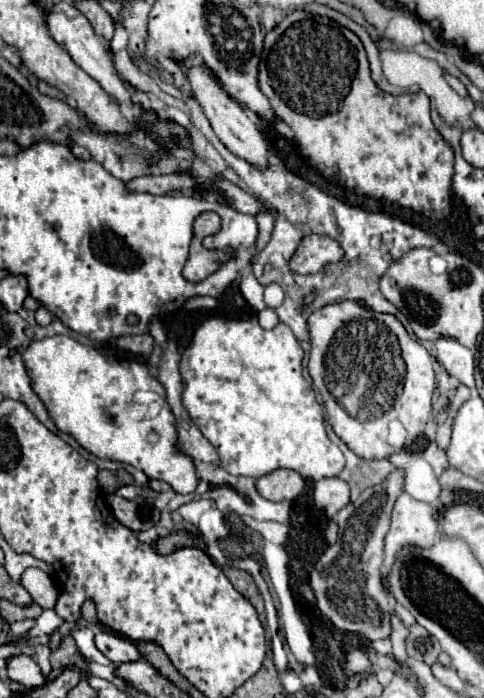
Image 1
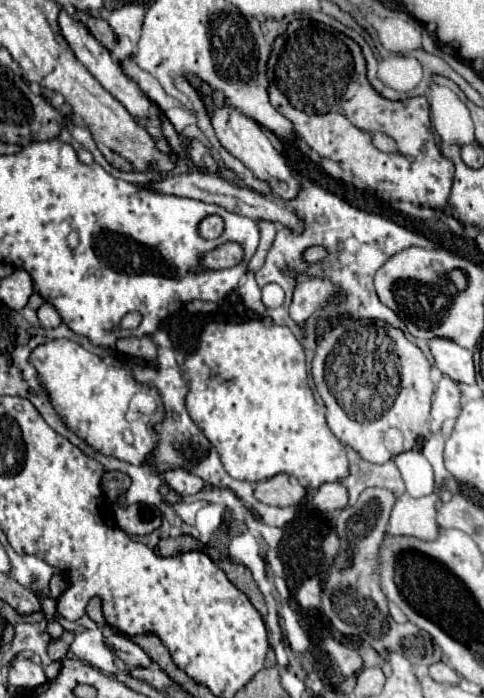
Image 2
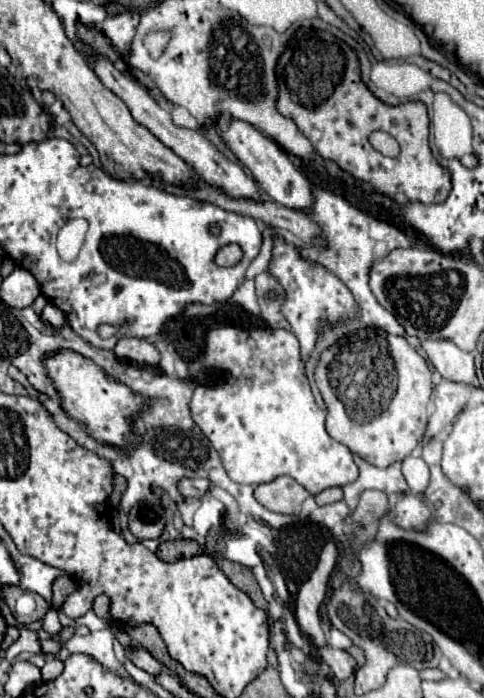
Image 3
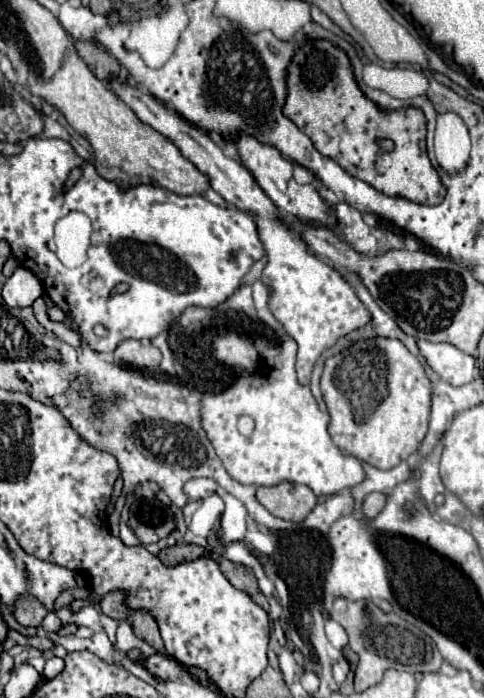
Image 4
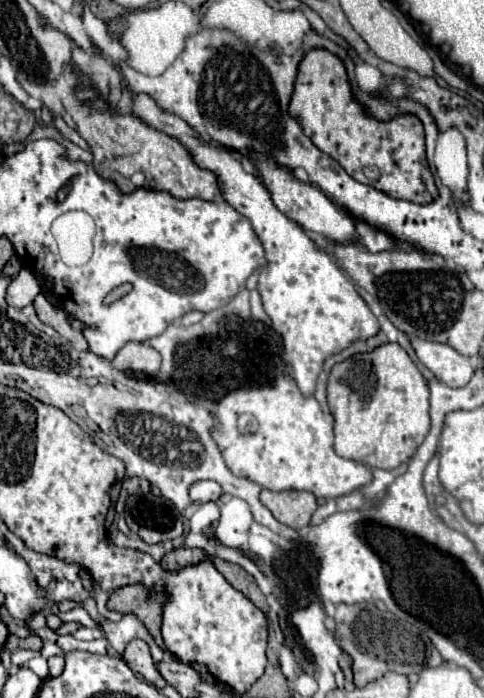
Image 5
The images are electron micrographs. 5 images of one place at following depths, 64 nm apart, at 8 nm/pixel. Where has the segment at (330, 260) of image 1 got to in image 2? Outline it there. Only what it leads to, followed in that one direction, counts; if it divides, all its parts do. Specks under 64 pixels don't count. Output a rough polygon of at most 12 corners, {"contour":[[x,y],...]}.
{"contour":[[308,246],[304,250],[304,262],[316,264],[328,256],[324,248]]}

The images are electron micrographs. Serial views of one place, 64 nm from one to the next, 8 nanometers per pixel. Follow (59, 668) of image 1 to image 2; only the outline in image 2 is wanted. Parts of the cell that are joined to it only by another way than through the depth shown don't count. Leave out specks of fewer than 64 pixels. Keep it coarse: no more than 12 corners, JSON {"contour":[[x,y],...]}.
{"contour":[[64,632],[58,640],[50,640],[48,656],[62,662],[74,632]]}

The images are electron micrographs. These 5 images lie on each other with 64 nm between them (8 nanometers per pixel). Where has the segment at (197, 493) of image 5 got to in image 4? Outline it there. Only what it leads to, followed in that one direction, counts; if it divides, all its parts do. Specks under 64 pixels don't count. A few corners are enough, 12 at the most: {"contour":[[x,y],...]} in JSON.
{"contour":[[208,478],[190,480],[184,494],[200,500],[216,492],[216,482]]}

